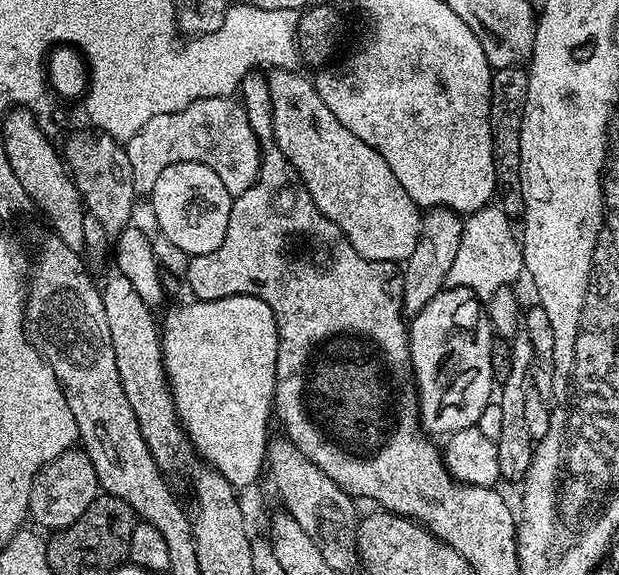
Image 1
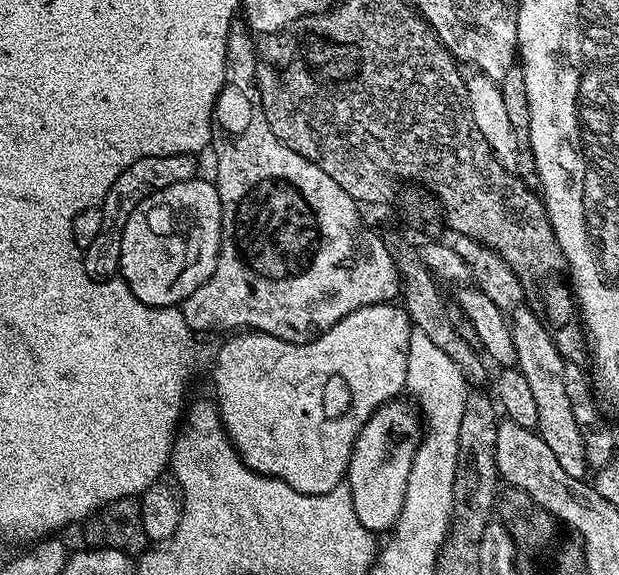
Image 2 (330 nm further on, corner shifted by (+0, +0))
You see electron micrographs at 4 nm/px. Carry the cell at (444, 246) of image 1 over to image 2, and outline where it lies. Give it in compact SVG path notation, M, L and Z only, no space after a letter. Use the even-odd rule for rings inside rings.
M399 303L362 306L321 332L309 344L291 344L265 332L244 330L227 337L216 356L214 399L228 438L244 465L273 476L307 496L326 494L345 483L352 447L378 408L397 399L406 388L408 347L414 329Z

